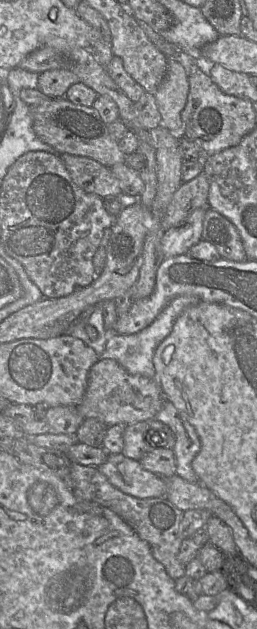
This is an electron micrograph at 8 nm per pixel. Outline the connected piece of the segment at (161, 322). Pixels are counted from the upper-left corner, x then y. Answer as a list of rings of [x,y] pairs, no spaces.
[[[179,296],[172,299],[155,320],[146,328],[135,334],[121,335],[108,329],[104,334],[98,334],[96,340],[91,340],[85,331],[87,321],[78,322],[71,326],[66,334],[85,342],[95,350],[100,359],[109,358],[117,361],[130,374],[139,374],[147,378],[155,378],[153,356],[159,344],[170,334],[178,316],[188,307],[196,305],[200,299],[195,296]]]

